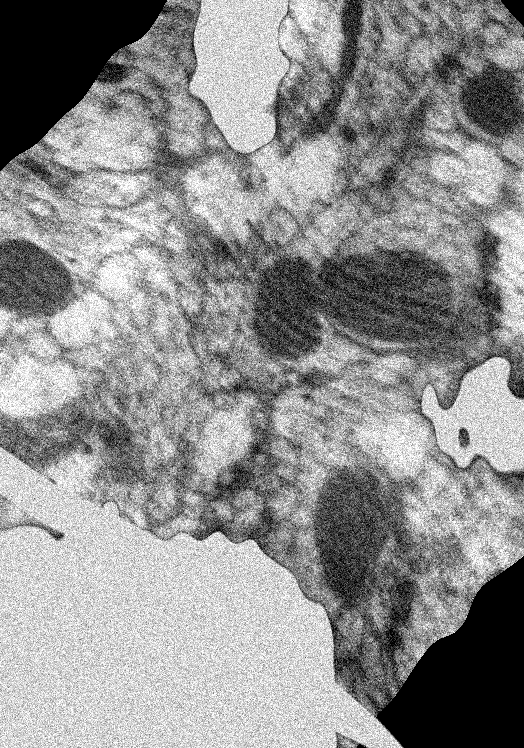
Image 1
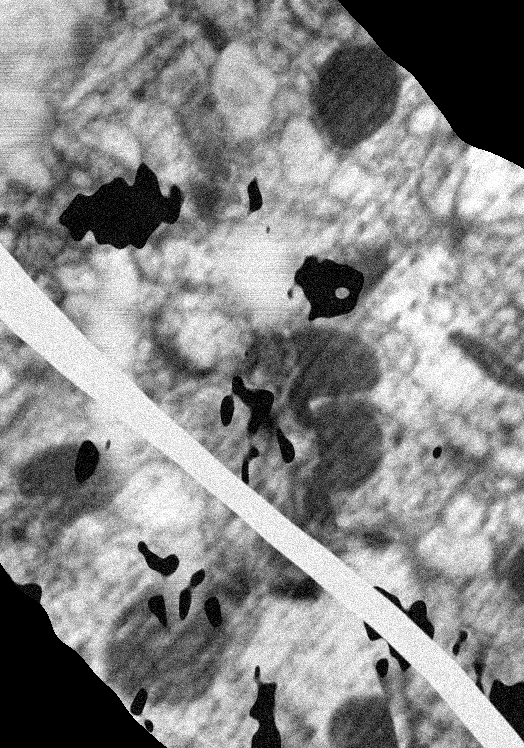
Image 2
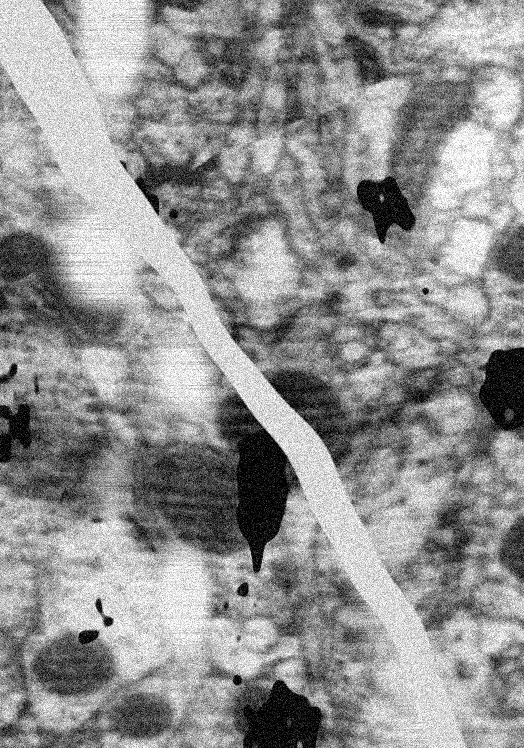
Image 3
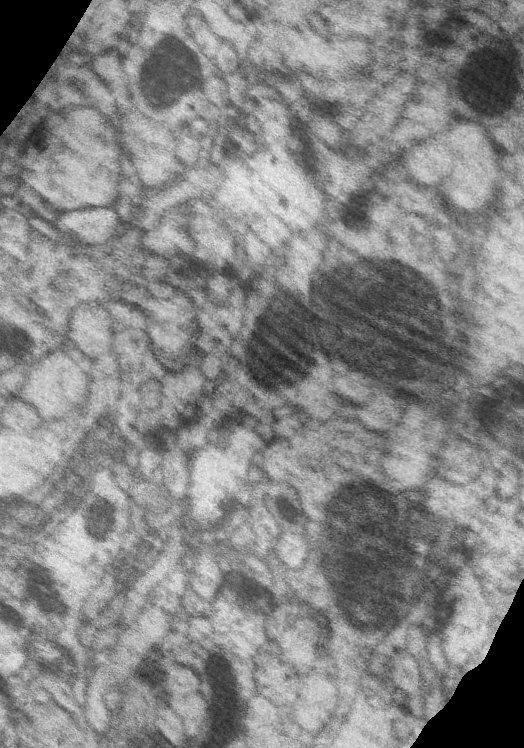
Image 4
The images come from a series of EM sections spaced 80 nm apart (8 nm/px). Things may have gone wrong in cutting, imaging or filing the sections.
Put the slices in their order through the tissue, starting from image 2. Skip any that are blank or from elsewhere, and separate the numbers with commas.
2, 1, 3, 4

